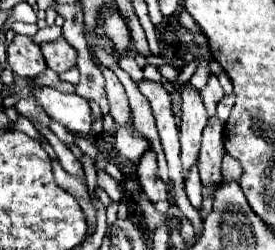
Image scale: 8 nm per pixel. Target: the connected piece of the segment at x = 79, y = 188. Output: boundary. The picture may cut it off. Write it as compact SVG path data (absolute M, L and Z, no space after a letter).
M54 161L52 167L54 167L54 181L58 183L58 187L62 187L66 193L70 193L70 195L80 203L80 207L82 207L82 211L84 211L84 215L86 215L88 229L90 229L90 233L94 233L94 231L96 231L96 207L94 207L94 203L92 203L92 199L90 199L86 181L78 179L78 177L74 177L74 175L68 175L68 173L60 167L58 161Z

